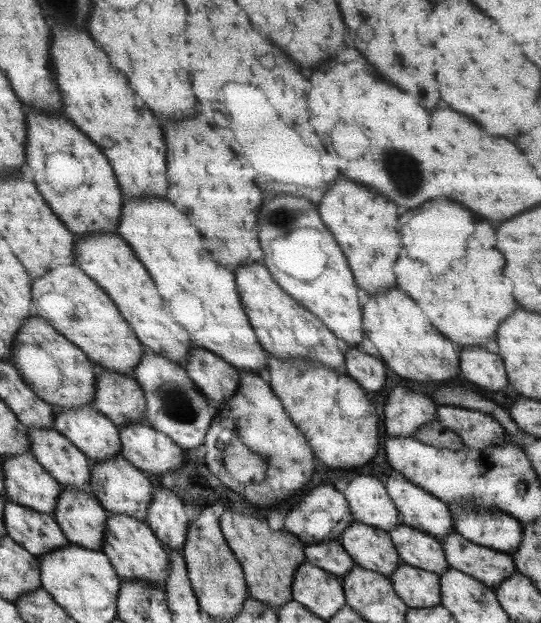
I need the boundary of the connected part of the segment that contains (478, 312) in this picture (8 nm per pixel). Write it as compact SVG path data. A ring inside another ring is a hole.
M478 223L472 237L466 239L466 257L454 261L446 273L432 277L432 283L430 277L424 277L422 269L414 271L414 263L409 261L402 245L395 261L394 275L396 285L414 299L414 303L418 297L418 307L440 335L458 347L482 347L494 344L488 341L495 341L494 333L499 323L510 315L510 309L516 309L514 299L510 299L512 283L502 277L502 265L504 259L494 247L494 231L488 223ZM402 255L406 255L406 259L402 259Z

